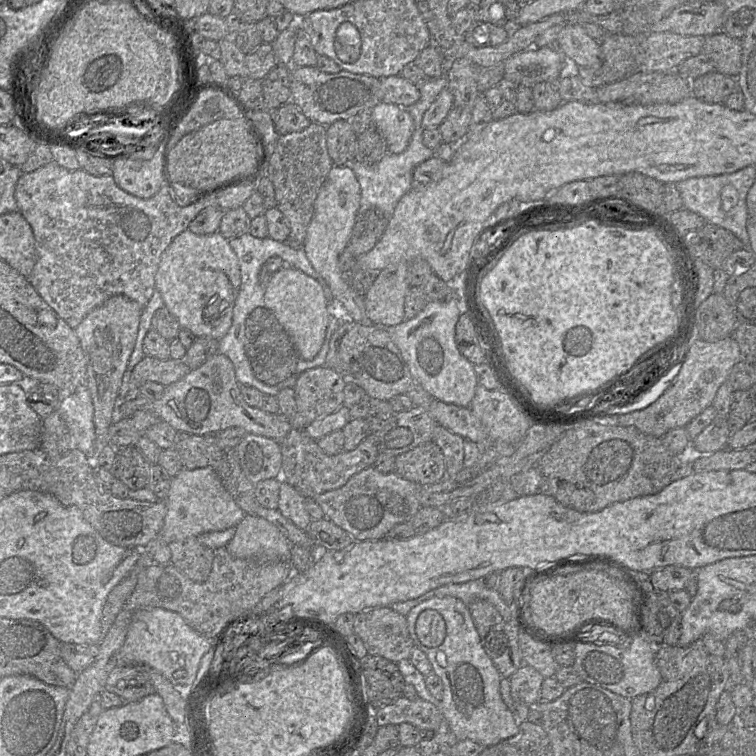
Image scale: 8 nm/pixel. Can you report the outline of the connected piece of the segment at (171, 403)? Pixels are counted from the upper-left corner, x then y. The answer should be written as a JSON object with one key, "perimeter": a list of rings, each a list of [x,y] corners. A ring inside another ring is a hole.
{"perimeter":[[[218,353],[179,381],[166,386],[159,400],[151,401],[142,396],[120,400],[119,393],[112,422],[130,417],[137,411],[153,411],[160,421],[167,422],[178,433],[199,436],[214,435],[225,429],[240,427],[247,434],[261,435],[280,442],[292,429],[289,420],[281,413],[271,414],[245,403],[232,362],[227,356]]]}

